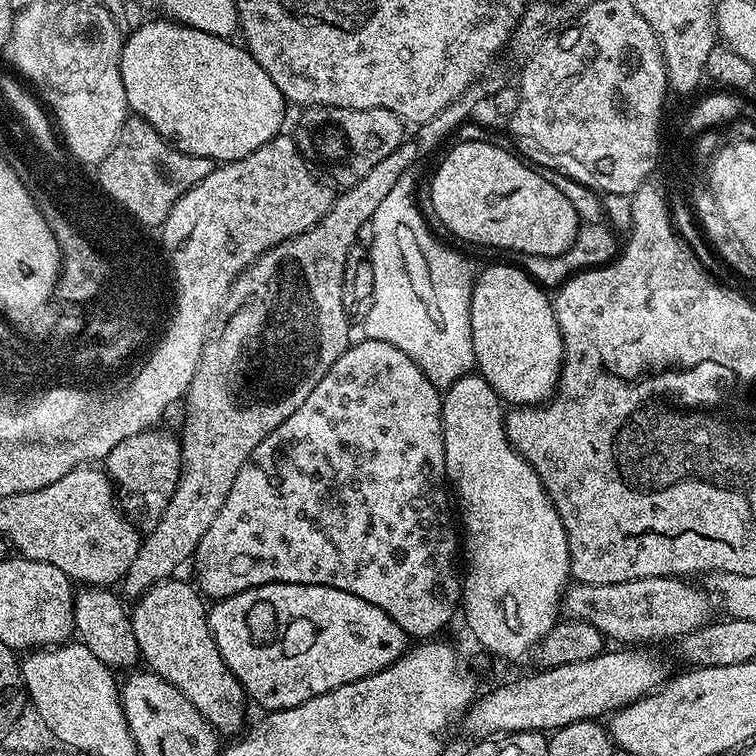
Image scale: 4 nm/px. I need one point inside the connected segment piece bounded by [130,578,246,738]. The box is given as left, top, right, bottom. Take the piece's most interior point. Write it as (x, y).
(169, 619)

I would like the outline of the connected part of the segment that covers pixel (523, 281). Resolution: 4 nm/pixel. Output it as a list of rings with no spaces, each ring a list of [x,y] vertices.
[[[489,263],[484,273],[475,277],[470,298],[470,334],[476,355],[475,367],[500,400],[508,406],[539,406],[551,397],[560,380],[560,368],[564,365],[564,347],[558,330],[552,300],[536,281],[517,266]]]

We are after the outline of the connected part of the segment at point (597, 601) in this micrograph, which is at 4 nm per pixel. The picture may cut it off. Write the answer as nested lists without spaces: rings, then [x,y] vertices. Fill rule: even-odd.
[[[651,576],[617,584],[573,583],[564,589],[562,612],[567,619],[590,622],[609,641],[644,646],[647,640],[675,641],[709,623],[712,600],[692,582],[674,576]]]

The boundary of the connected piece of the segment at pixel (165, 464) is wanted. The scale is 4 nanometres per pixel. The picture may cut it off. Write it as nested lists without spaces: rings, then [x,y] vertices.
[[[159,430],[137,431],[133,437],[118,442],[116,446],[110,450],[106,459],[106,471],[109,480],[121,493],[125,492],[128,496],[133,496],[138,503],[144,504],[140,508],[139,523],[145,524],[145,529],[151,530],[156,523],[159,522],[160,516],[164,512],[164,508],[171,500],[171,496],[175,492],[176,483],[178,483],[181,471],[181,441],[176,440],[172,436],[167,436]]]

